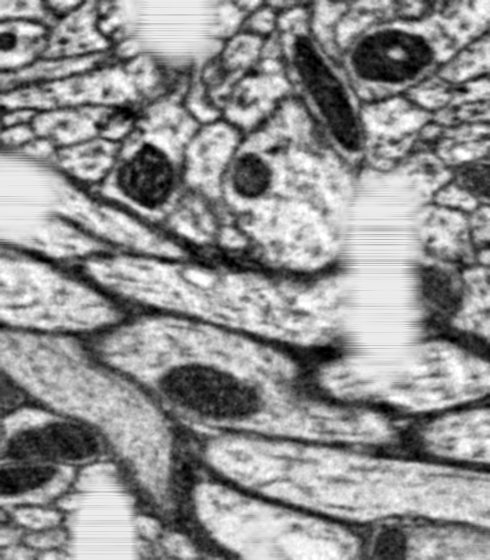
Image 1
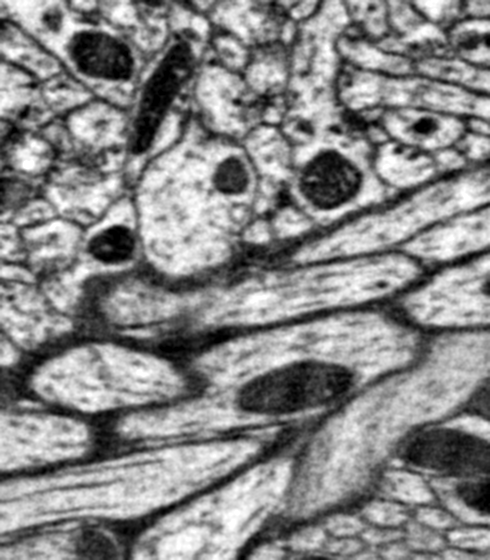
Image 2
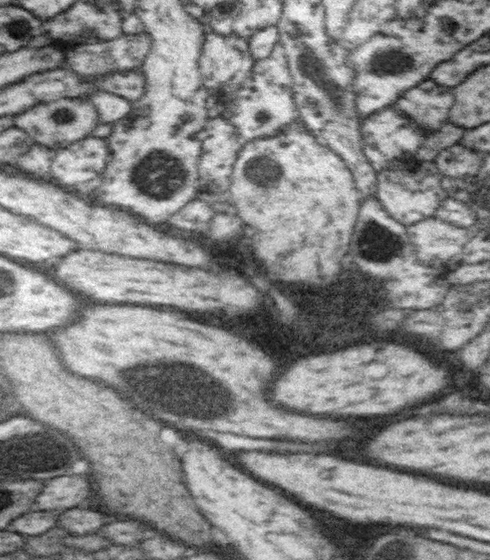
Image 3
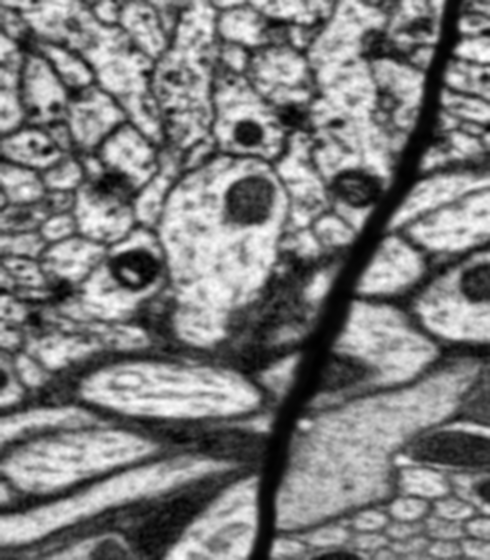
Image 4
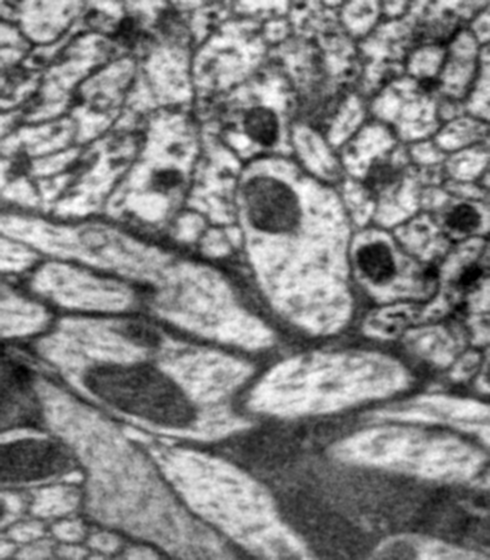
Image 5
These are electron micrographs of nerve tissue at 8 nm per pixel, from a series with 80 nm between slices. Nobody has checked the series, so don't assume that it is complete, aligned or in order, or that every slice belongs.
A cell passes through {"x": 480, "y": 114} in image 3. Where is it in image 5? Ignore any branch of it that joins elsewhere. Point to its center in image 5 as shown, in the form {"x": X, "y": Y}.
{"x": 456, "y": 76}

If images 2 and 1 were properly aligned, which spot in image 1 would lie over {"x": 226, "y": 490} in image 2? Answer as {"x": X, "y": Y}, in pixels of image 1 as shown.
{"x": 254, "y": 502}

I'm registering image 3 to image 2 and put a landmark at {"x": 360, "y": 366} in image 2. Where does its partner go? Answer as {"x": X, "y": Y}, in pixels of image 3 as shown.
{"x": 136, "y": 367}

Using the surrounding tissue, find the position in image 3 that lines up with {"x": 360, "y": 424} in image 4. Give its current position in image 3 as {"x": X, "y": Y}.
{"x": 110, "y": 431}

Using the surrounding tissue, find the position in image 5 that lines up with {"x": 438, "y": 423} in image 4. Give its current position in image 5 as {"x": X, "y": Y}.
{"x": 52, "y": 429}

